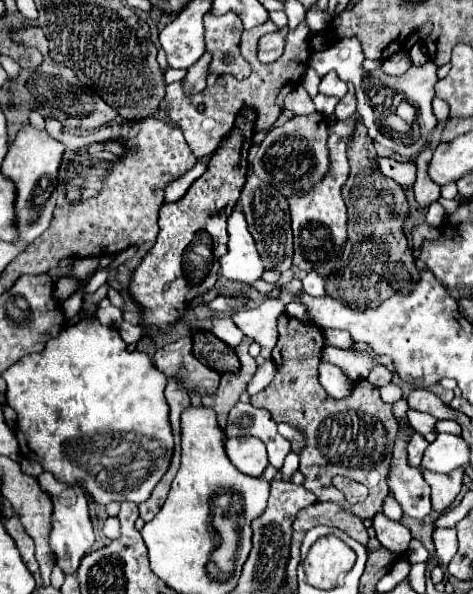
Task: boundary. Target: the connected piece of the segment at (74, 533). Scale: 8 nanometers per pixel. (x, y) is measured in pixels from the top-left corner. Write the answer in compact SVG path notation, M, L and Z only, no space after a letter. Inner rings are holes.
M43 472L37 476L39 485L45 492L49 492L51 502L53 502L53 516L51 516L51 532L49 532L49 548L55 556L57 566L63 570L63 574L75 574L79 568L81 558L91 550L95 542L93 534L93 524L89 518L89 502L87 502L87 492L81 488L81 482L75 484L63 484L55 479L50 472ZM70 488L69 492L65 492ZM73 496L73 502L69 500Z

